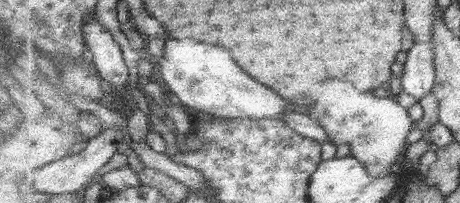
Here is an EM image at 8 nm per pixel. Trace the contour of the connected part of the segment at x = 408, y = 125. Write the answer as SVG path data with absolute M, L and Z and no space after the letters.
M332 80L332 82L324 82L322 86L316 88L316 106L312 108L312 114L314 114L312 117L320 123L320 126L326 128L330 140L336 146L347 144L350 148L348 155L356 157L358 161L364 163L374 177L382 177L384 171L399 164L404 158L404 151L409 144L408 134L410 134L413 123L408 110L402 104L399 104L393 96L376 97L372 92L356 90L352 82Z

